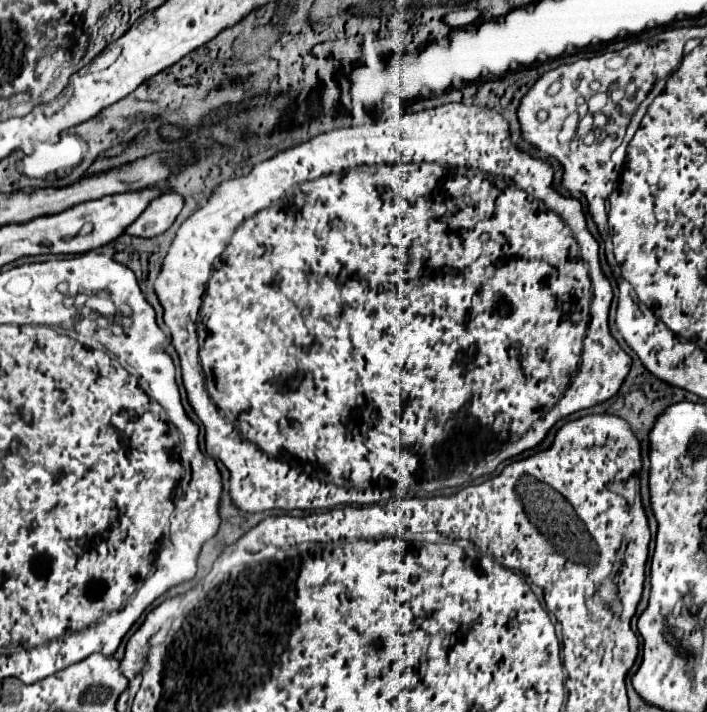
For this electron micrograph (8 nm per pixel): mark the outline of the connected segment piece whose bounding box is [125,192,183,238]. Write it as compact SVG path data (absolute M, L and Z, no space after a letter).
M173 192L161 194L157 200L153 200L153 204L149 204L145 212L141 212L141 216L129 228L125 228L125 234L139 238L153 238L157 234L163 234L175 222L175 216L181 212L181 208L183 196Z

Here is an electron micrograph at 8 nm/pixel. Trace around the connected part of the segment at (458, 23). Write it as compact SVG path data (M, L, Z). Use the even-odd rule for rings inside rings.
M459 10L459 12L449 12L445 14L445 24L451 28L465 28L477 20L477 12L469 10Z

